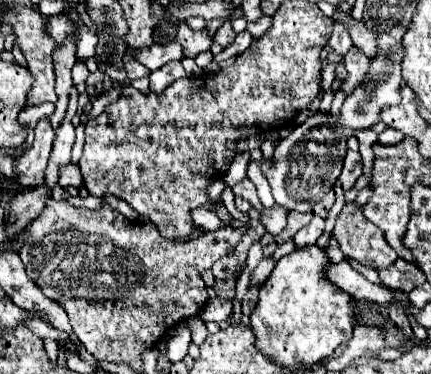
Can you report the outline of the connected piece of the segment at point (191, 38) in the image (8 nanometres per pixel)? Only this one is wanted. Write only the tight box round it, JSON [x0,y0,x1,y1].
[175,22,213,58]

